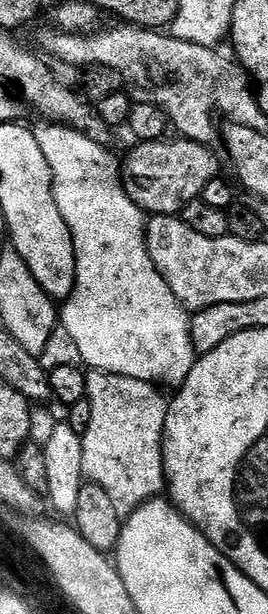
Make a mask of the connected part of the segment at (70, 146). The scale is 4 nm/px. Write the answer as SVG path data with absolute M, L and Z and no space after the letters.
M40 123L44 125L35 126L34 132L38 139L38 147L42 147L42 155L46 155L46 163L52 173L52 194L58 203L58 211L62 211L62 219L66 219L66 227L70 227L70 235L74 239L74 251L76 252L76 286L68 300L62 305L62 329L68 332L76 353L85 361L83 364L89 370L98 373L113 373L114 375L126 375L126 379L138 379L157 387L172 385L179 387L190 375L190 371L196 366L197 354L190 339L190 313L180 304L180 300L170 291L166 279L158 272L156 265L148 254L148 235L146 232L146 214L144 210L137 207L126 195L124 182L122 180L122 169L114 158L108 154L109 150L103 145L94 143L86 135L82 135L77 129L61 127L55 123Z

